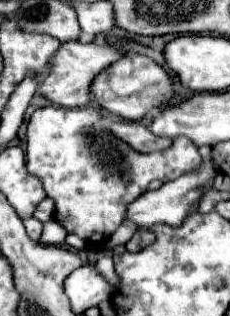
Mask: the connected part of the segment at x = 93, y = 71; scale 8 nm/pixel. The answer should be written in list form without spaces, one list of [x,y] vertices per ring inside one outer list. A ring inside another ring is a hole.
[[[69,41],[69,43],[63,43],[53,59],[53,65],[51,65],[51,71],[49,75],[41,81],[41,87],[39,87],[39,95],[49,99],[53,105],[59,105],[59,107],[85,107],[89,101],[91,101],[91,95],[89,95],[89,85],[93,81],[93,77],[109,67],[111,63],[115,63],[117,59],[121,57],[121,53],[111,47],[111,45],[97,45],[97,43],[87,43],[83,45],[81,41]]]

